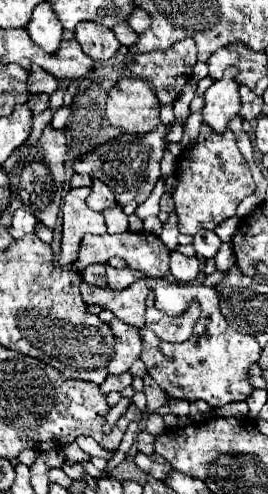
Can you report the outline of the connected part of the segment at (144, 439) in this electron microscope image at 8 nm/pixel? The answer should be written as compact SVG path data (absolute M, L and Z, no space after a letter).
M141 430L141 432L137 434L137 450L139 450L139 452L143 452L143 454L153 454L153 452L155 452L155 450L153 450L153 442L155 442L155 438L153 438L149 432Z

